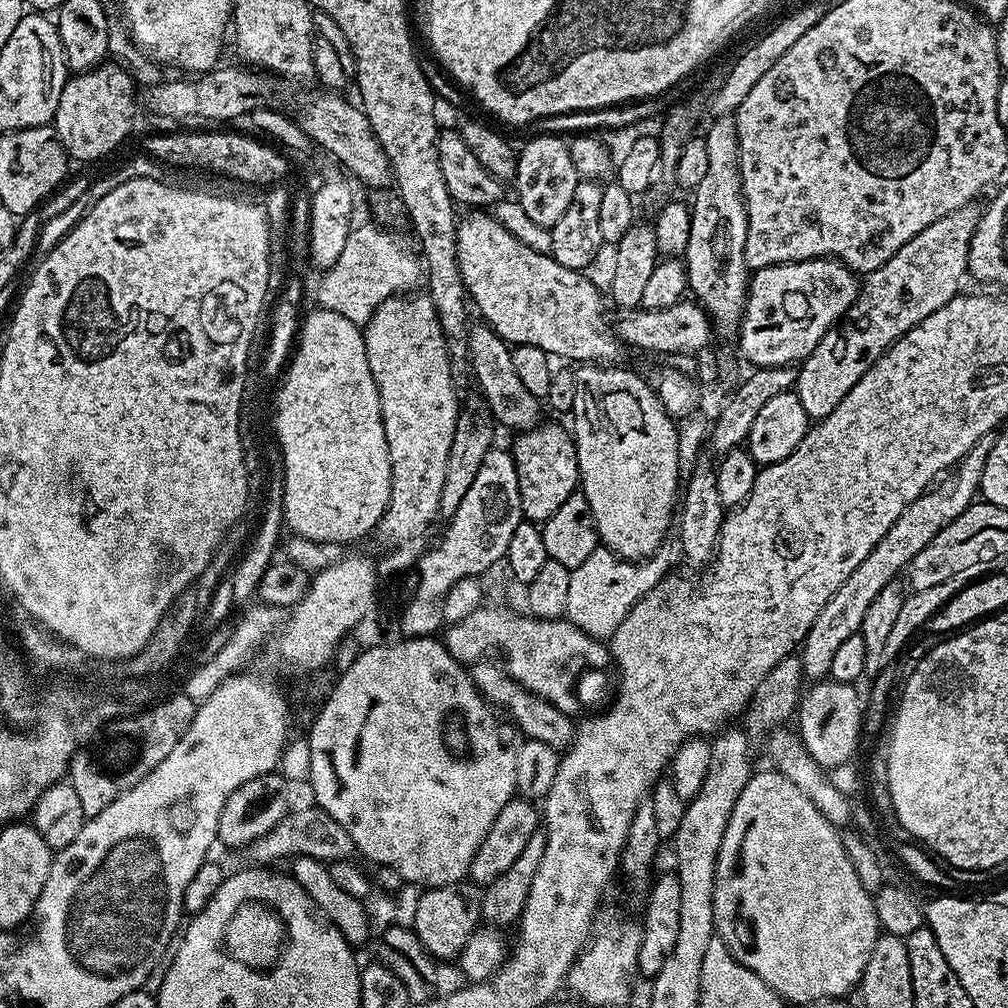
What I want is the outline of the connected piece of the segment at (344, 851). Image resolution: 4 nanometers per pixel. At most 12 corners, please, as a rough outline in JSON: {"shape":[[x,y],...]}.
{"shape":[[319,806],[293,807],[248,845],[260,866],[283,856],[353,859],[350,834]]}

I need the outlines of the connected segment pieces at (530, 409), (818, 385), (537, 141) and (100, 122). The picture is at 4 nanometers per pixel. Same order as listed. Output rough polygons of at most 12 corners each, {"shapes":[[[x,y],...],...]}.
{"shapes":[[[483,320],[469,325],[471,371],[491,417],[535,427],[539,397],[515,372],[512,351]],[[976,206],[914,234],[799,365],[809,421],[961,291]],[[536,136],[516,157],[514,198],[549,230],[574,186],[569,141]],[[113,62],[69,75],[54,127],[73,161],[132,132],[136,84]]]}

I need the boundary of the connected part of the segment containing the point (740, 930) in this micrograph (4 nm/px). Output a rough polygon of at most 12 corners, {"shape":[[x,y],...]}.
{"shape":[[738,794],[715,935],[781,1001],[857,987],[882,935],[837,825]]}

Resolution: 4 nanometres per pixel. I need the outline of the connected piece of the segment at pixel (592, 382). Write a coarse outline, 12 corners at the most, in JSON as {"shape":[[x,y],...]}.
{"shape":[[620,366],[575,369],[599,543],[647,561],[682,492],[677,421]]}

